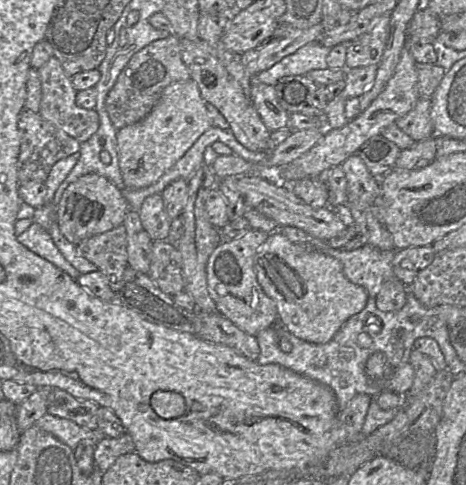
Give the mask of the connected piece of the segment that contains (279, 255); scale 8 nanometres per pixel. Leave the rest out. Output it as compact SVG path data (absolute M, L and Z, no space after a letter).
M273 231L255 255L255 271L264 293L276 304L278 321L286 331L314 344L329 342L341 326L361 312L367 291L348 280L342 264L315 248L296 244Z

